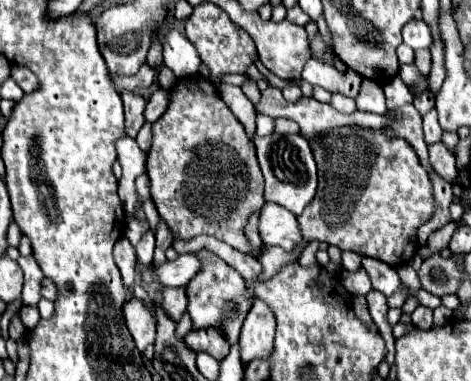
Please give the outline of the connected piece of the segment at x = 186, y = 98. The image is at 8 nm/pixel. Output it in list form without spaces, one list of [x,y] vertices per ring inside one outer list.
[[[192,74],[180,78],[170,88],[168,108],[152,124],[152,146],[148,150],[146,174],[150,178],[150,196],[160,218],[170,226],[174,240],[188,240],[204,232],[216,236],[218,240],[230,244],[244,254],[254,254],[244,236],[244,226],[250,214],[264,206],[264,178],[256,160],[254,142],[248,138],[244,124],[230,112],[226,102],[220,98],[216,86],[208,78]]]

